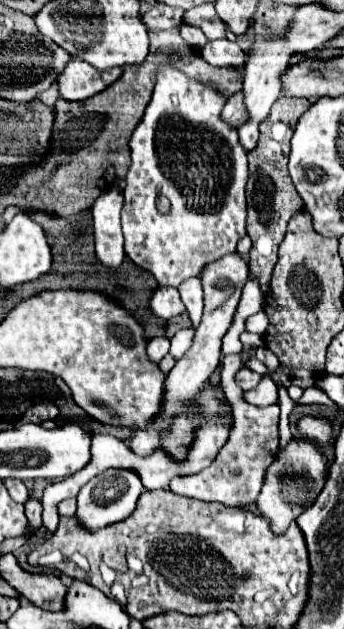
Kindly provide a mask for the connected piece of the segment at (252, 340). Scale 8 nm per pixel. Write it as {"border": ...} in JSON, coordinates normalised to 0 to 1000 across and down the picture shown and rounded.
{"border":[[[709,526],[698,534],[698,542],[709,550],[730,550],[730,553],[750,553],[767,548],[765,533],[735,531]]]}

